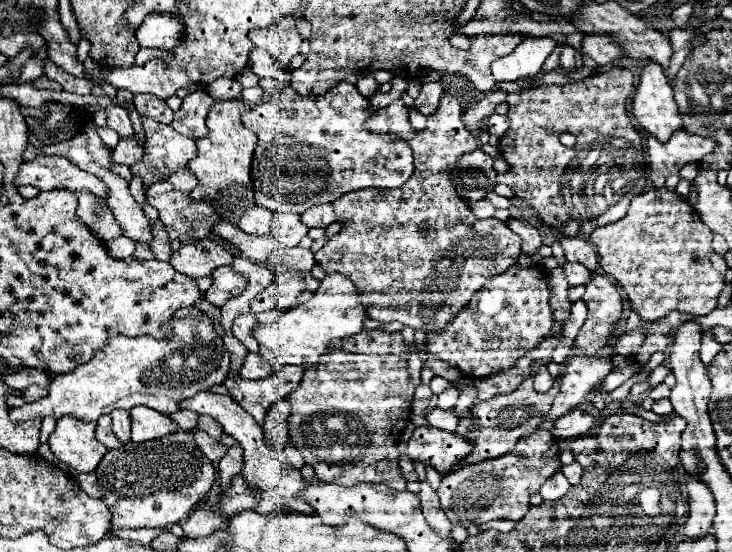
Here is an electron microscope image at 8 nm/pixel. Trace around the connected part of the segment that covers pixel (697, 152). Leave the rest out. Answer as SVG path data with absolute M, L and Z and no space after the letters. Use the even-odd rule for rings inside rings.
M684 129L676 131L670 141L658 143L658 139L646 139L650 180L654 187L664 187L668 175L678 173L686 163L698 163L716 149L714 139L690 135Z

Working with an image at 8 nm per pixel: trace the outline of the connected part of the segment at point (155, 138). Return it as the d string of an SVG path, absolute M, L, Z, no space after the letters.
M142 117L142 125L146 131L146 147L142 161L140 165L134 165L134 171L142 177L144 185L166 179L170 171L184 167L196 157L194 139L148 117Z

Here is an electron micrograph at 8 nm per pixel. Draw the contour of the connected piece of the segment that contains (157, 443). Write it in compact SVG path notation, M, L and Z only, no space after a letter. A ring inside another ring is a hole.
M178 429L172 435L162 439L146 441L146 443L124 443L118 449L110 449L100 465L96 467L98 487L102 489L102 501L110 507L112 521L110 521L110 535L120 529L154 529L154 527L172 527L174 523L182 523L192 507L210 491L214 483L214 467L204 459L200 449L194 445L190 433Z

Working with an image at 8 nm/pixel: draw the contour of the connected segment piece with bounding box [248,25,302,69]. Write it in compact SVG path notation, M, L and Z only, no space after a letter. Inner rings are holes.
M278 25L266 29L252 29L248 37L256 47L266 49L280 65L280 69L288 69L292 57L300 53L302 45L302 37L296 31L284 31Z

